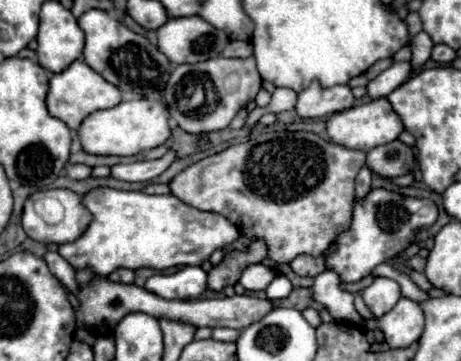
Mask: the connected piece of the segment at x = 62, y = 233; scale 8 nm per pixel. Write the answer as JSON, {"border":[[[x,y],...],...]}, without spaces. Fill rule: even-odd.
{"border":[[[64,188],[28,196],[28,200],[24,204],[24,214],[22,214],[22,228],[24,228],[24,232],[28,234],[28,238],[32,238],[36,242],[42,242],[42,244],[56,244],[56,246],[60,246],[60,244],[68,244],[68,242],[78,240],[86,232],[90,222],[92,222],[92,214],[88,212],[88,208],[84,206],[82,200],[84,200],[84,194],[78,194],[78,192],[72,192],[72,190],[64,190]],[[48,196],[56,198],[62,204],[62,208],[64,208],[62,220],[54,222],[54,220],[48,220],[46,214],[42,214],[42,202],[40,200],[48,198]]]}

